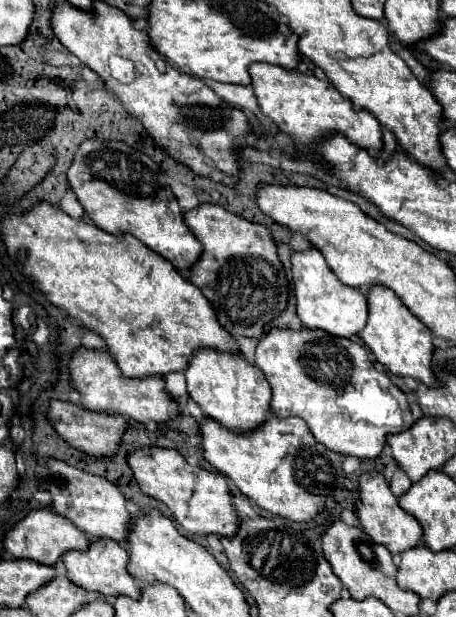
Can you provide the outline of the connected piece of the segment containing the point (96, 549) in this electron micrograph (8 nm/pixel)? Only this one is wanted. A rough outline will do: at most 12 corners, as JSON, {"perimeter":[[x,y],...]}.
{"perimeter":[[109,538],[61,558],[73,584],[139,598],[125,548]]}

